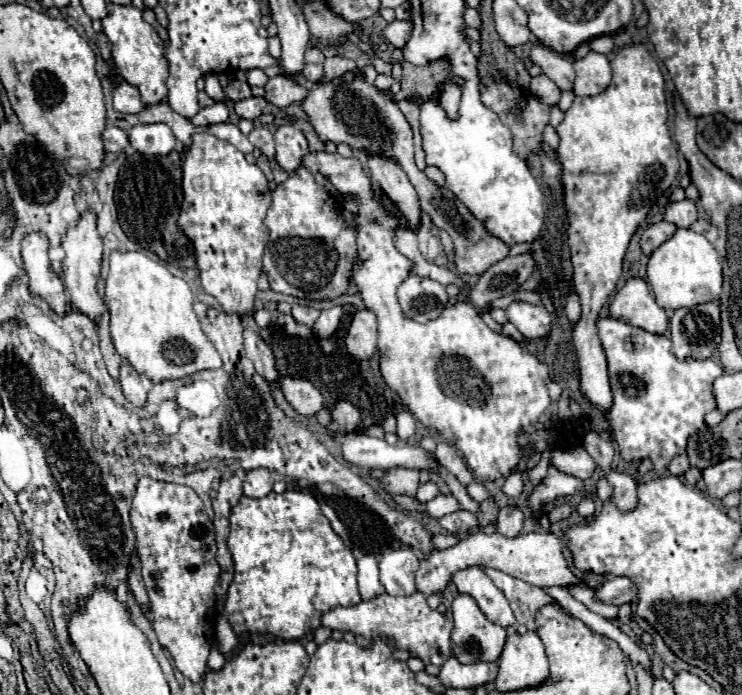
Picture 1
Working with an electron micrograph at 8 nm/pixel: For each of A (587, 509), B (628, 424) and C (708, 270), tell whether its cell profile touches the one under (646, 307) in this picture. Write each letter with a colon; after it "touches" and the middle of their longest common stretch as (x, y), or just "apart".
A: apart
B: touches (637, 326)
C: touches (654, 297)

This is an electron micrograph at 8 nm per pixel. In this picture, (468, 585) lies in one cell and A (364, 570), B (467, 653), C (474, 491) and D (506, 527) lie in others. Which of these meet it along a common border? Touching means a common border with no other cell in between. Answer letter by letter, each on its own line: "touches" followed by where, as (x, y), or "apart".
A: apart
B: touches (481, 610)
C: apart
D: apart

